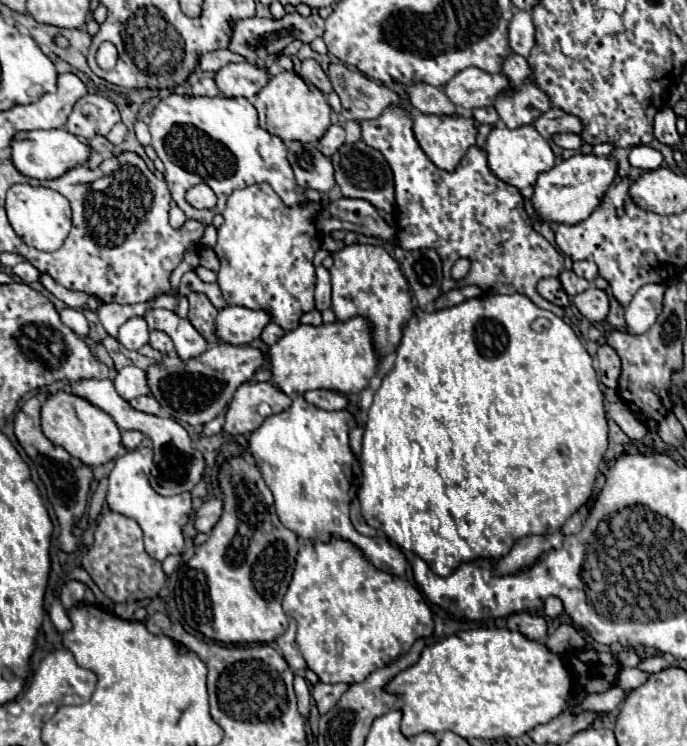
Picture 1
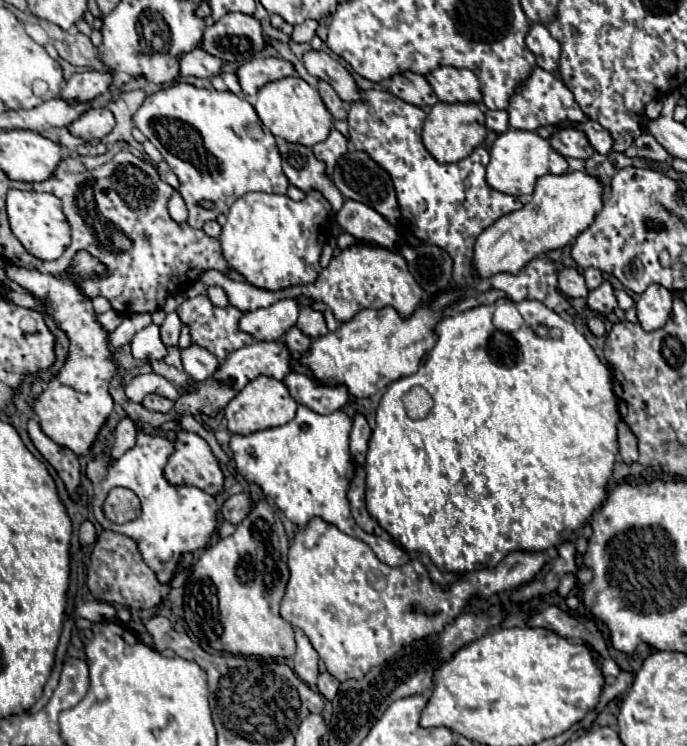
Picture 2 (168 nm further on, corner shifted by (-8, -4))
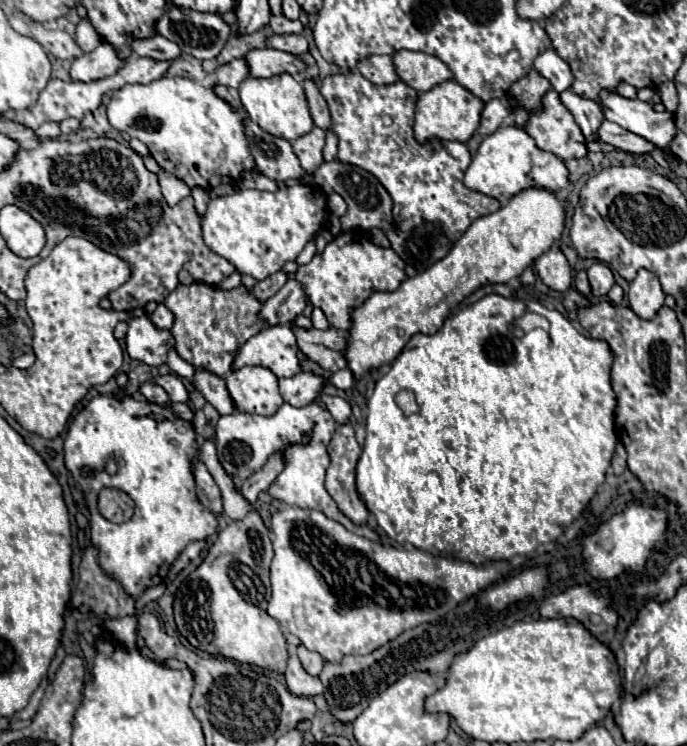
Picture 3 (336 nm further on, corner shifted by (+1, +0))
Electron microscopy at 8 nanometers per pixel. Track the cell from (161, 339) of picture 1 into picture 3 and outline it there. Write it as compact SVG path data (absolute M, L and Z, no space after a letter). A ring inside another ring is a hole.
M158 305L158 309L152 313L152 323L158 327L158 329L170 329L172 323L174 323L174 315L170 313L170 309L166 309L164 305Z

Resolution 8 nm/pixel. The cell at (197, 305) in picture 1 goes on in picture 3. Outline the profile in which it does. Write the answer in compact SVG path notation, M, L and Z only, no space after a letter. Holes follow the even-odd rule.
M206 283L178 285L166 297L164 305L174 313L172 335L176 339L178 355L190 365L208 369L220 377L232 371L236 349L264 329L264 323L258 321L258 309L262 303L256 301L242 285L232 291L220 291Z

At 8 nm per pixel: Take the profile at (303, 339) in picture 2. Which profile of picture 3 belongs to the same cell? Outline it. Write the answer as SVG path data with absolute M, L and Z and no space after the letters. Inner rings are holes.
M290 325L290 329L296 335L300 351L316 361L324 371L334 373L338 369L346 367L346 361L342 357L342 349L346 345L346 337L338 331L320 331L320 329L300 329L296 325Z

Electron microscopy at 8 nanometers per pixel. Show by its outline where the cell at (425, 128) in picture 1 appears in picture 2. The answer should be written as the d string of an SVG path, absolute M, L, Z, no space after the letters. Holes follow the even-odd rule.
M435 103L429 107L423 123L423 145L439 163L457 163L465 159L487 135L485 115L477 103Z

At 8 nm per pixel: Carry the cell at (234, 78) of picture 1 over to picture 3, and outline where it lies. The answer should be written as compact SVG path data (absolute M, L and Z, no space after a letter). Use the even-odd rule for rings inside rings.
M252 49L244 59L248 63L250 77L272 77L280 73L294 75L304 69L304 63L298 57L278 49Z

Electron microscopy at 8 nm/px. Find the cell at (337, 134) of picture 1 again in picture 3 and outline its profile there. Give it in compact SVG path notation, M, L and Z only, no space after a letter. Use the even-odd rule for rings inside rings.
M314 127L308 135L296 139L292 143L294 153L300 159L300 165L306 171L306 175L298 179L300 183L312 183L312 175L314 175L314 171L322 163L322 149L324 149L324 145L326 145L326 131L318 129L318 127Z

